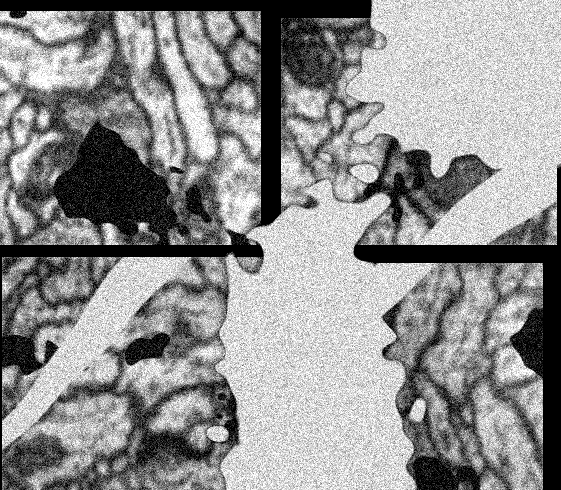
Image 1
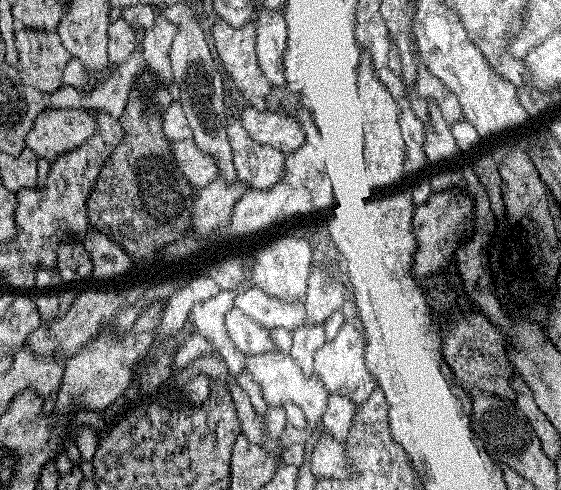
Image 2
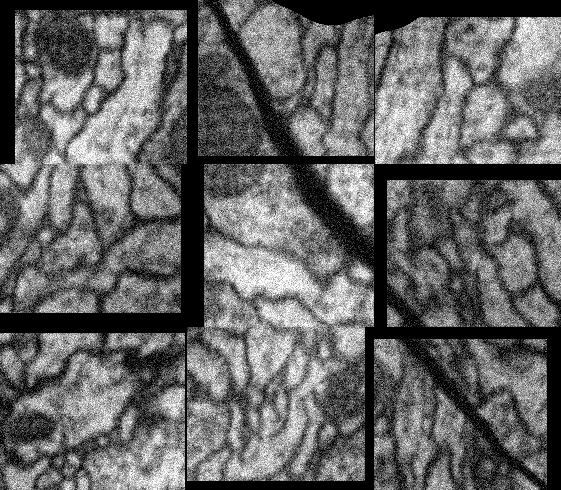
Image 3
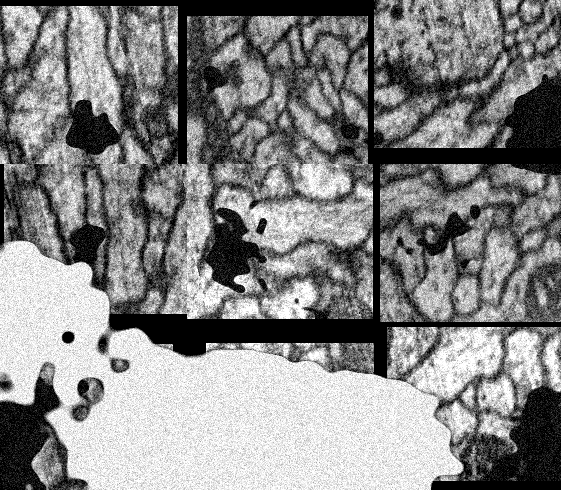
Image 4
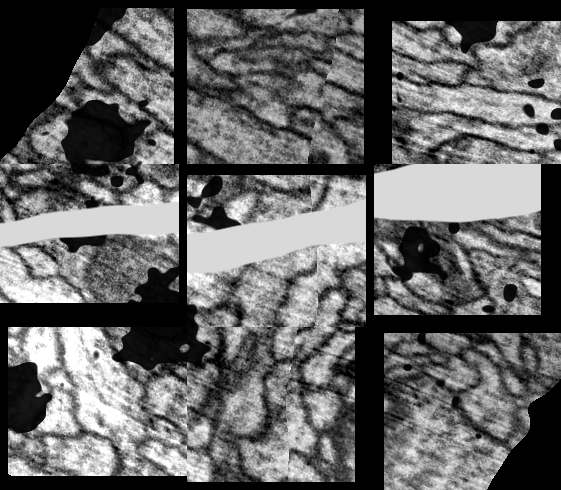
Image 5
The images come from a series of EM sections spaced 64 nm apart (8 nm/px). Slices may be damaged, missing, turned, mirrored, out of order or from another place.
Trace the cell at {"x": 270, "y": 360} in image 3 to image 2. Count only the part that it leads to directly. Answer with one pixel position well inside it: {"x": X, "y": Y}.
{"x": 282, "y": 263}

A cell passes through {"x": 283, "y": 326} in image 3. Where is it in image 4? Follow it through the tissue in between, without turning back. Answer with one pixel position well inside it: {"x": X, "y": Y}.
{"x": 319, "y": 176}

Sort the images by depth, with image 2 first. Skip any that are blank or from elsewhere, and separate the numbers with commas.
2, 4, 5, 1, 3

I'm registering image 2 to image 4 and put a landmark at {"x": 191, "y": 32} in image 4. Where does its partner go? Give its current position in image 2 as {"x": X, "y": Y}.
{"x": 400, "y": 403}

